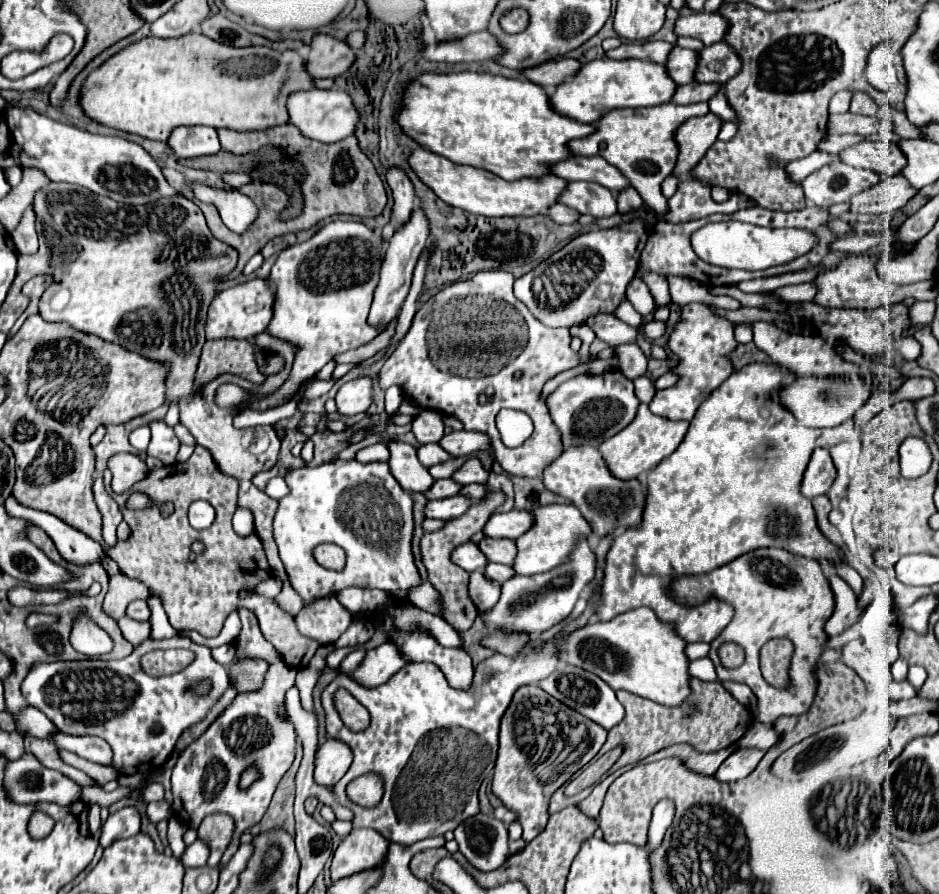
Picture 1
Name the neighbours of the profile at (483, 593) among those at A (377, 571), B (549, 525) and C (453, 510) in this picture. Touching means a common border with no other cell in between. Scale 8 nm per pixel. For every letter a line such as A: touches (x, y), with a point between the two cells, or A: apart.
A: apart
B: apart
C: apart

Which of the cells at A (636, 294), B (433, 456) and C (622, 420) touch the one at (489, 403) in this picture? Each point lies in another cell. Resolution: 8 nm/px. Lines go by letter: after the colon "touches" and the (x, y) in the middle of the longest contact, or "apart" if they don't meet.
A: apart
B: apart
C: touches (555, 424)

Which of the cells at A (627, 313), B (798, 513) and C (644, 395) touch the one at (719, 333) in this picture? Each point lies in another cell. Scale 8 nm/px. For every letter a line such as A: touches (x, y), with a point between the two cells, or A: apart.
A: apart
B: touches (709, 395)
C: touches (652, 397)

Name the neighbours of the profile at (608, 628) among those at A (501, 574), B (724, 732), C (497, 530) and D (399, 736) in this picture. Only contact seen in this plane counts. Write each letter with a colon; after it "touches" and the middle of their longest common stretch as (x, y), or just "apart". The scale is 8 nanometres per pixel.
A: apart
B: touches (632, 693)
C: apart
D: touches (567, 636)

